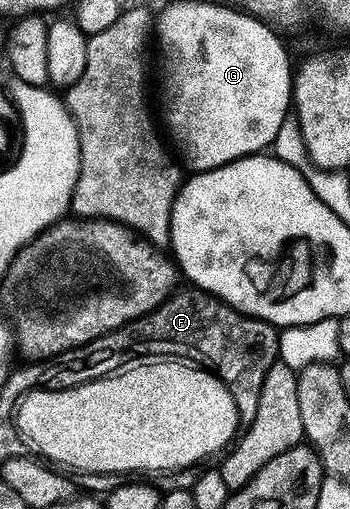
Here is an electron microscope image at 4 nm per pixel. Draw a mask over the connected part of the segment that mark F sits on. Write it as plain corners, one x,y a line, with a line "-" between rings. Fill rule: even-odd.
176,290
160,307
118,327
116,331
70,347
54,361
43,361
42,390
59,391
63,387
74,387
84,376
96,374
95,363
101,362
103,355
119,355
144,343
147,347
160,347
167,354
164,356
190,361
217,376
229,389
233,405
237,405
240,424
244,428
253,425
257,405
261,405
261,385
265,385
265,375
279,359
280,332
275,324
242,315
236,307
230,307
207,291
187,290
191,291

